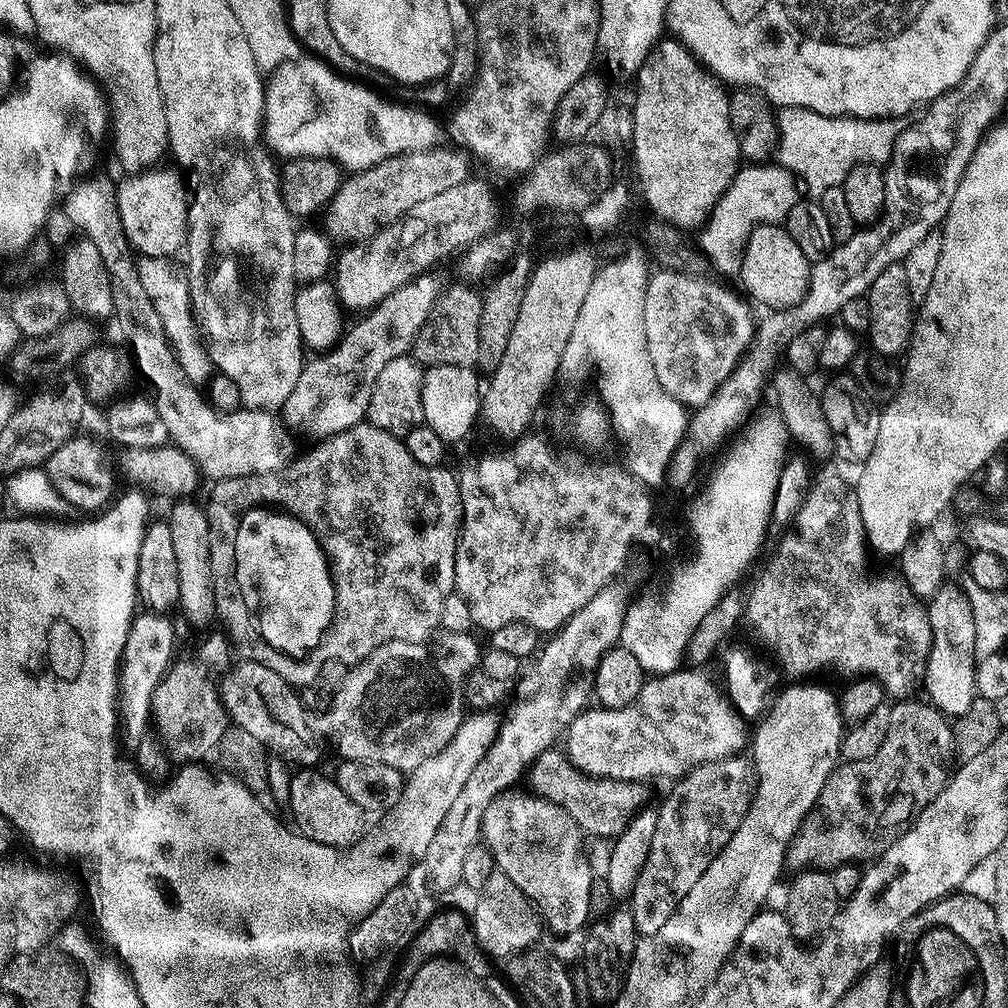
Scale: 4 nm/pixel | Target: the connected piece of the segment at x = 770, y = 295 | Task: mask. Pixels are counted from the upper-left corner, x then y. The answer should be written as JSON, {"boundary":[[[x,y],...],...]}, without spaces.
{"boundary":[[[760,224],[748,235],[740,258],[743,282],[757,302],[769,304],[769,309],[794,307],[795,304],[800,304],[803,296],[807,294],[813,261],[808,260],[798,242],[794,242],[787,227],[780,224]]]}

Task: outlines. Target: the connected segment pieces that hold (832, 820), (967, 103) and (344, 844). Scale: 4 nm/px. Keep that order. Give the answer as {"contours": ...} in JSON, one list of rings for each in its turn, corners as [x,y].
{"contours":[[[[904,698],[893,703],[890,726],[875,752],[862,760],[841,763],[841,768],[840,765],[833,767],[828,773],[824,789],[816,799],[816,807],[809,812],[800,829],[796,831],[796,836],[787,845],[786,864],[788,860],[789,866],[796,868],[792,870],[833,870],[842,864],[860,862],[863,856],[875,857],[889,843],[893,833],[903,829],[943,790],[946,771],[940,765],[939,758],[932,753],[932,743],[939,738],[940,727],[946,720],[931,703],[923,703],[919,704],[916,698]]],[[[979,49],[975,62],[970,69],[970,78],[974,80],[974,87],[965,95],[951,92],[937,97],[929,103],[929,110],[923,116],[920,124],[904,131],[899,131],[895,137],[892,156],[884,168],[884,185],[886,186],[886,202],[880,220],[873,226],[858,226],[855,230],[858,238],[858,262],[868,262],[869,270],[879,270],[888,264],[899,261],[908,253],[919,240],[919,231],[907,228],[909,222],[920,224],[926,208],[936,204],[938,200],[946,200],[950,206],[954,192],[960,180],[952,182],[952,176],[946,176],[946,160],[948,154],[958,144],[958,134],[964,116],[970,112],[974,102],[986,92],[986,76],[988,76],[988,60],[984,58],[988,52]]],[[[300,770],[300,773],[297,771],[290,782],[287,807],[292,808],[292,816],[297,824],[295,827],[301,836],[314,842],[322,842],[335,848],[348,848],[365,835],[366,813],[360,809],[358,802],[354,802],[354,798],[350,798],[343,783],[335,784],[330,777],[316,771],[320,770]]]]}

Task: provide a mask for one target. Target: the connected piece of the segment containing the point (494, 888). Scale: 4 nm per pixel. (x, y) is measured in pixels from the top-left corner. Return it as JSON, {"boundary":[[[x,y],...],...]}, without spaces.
{"boundary":[[[492,870],[476,905],[470,911],[472,929],[476,931],[476,939],[480,947],[488,953],[489,957],[496,958],[504,952],[504,948],[527,950],[537,943],[540,936],[540,922],[542,916],[535,907],[530,906],[530,901],[512,884],[510,878],[502,871]]]}

